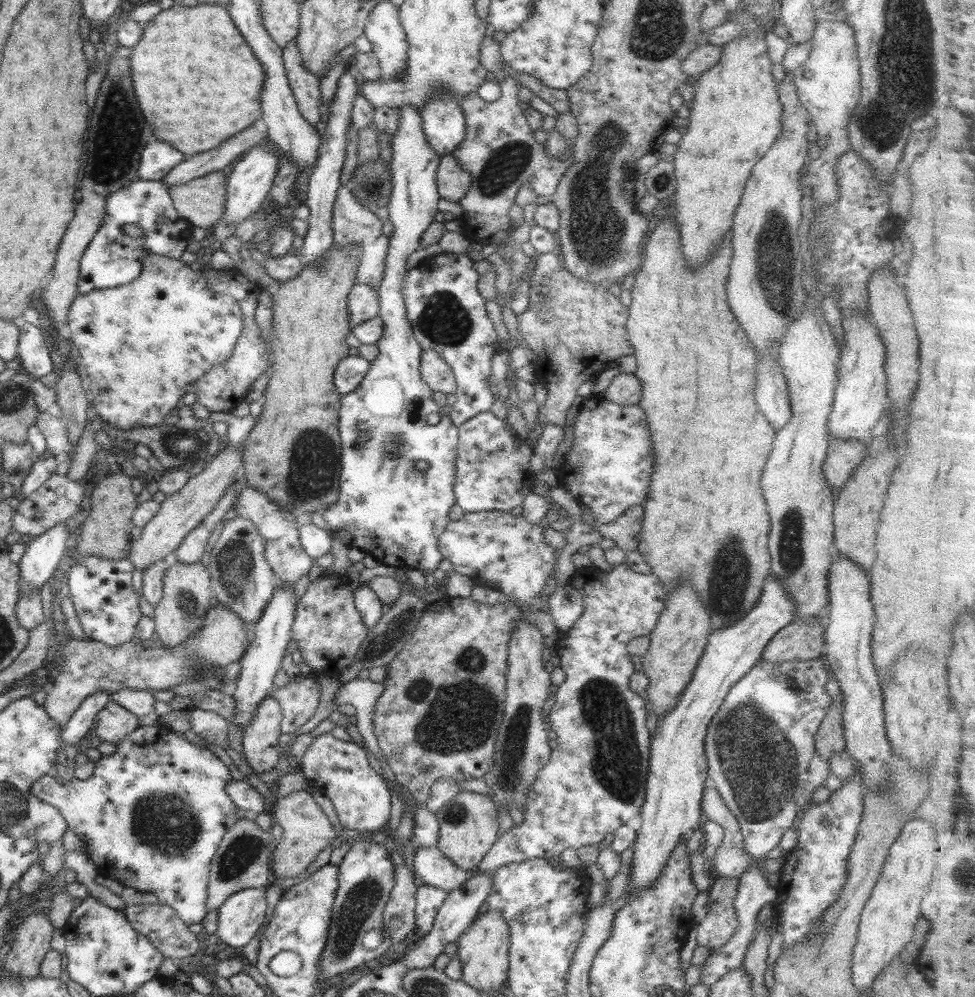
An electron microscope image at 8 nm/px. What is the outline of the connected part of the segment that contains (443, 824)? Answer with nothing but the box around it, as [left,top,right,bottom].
[436,790,499,872]

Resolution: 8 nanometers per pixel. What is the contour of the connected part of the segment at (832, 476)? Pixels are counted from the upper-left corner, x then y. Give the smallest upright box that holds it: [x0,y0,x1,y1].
[822,440,867,488]

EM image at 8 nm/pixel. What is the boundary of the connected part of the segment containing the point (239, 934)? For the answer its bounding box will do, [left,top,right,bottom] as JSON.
[217,888,266,951]

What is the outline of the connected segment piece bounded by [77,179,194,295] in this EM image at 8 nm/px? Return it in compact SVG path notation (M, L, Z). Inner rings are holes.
M136 179L109 196L102 226L80 260L78 295L88 294L96 289L130 284L138 278L143 258L148 253L175 259L182 256L186 246L192 241L194 226L176 212L169 189L161 180ZM124 225L136 225L141 230L140 237L126 235Z

